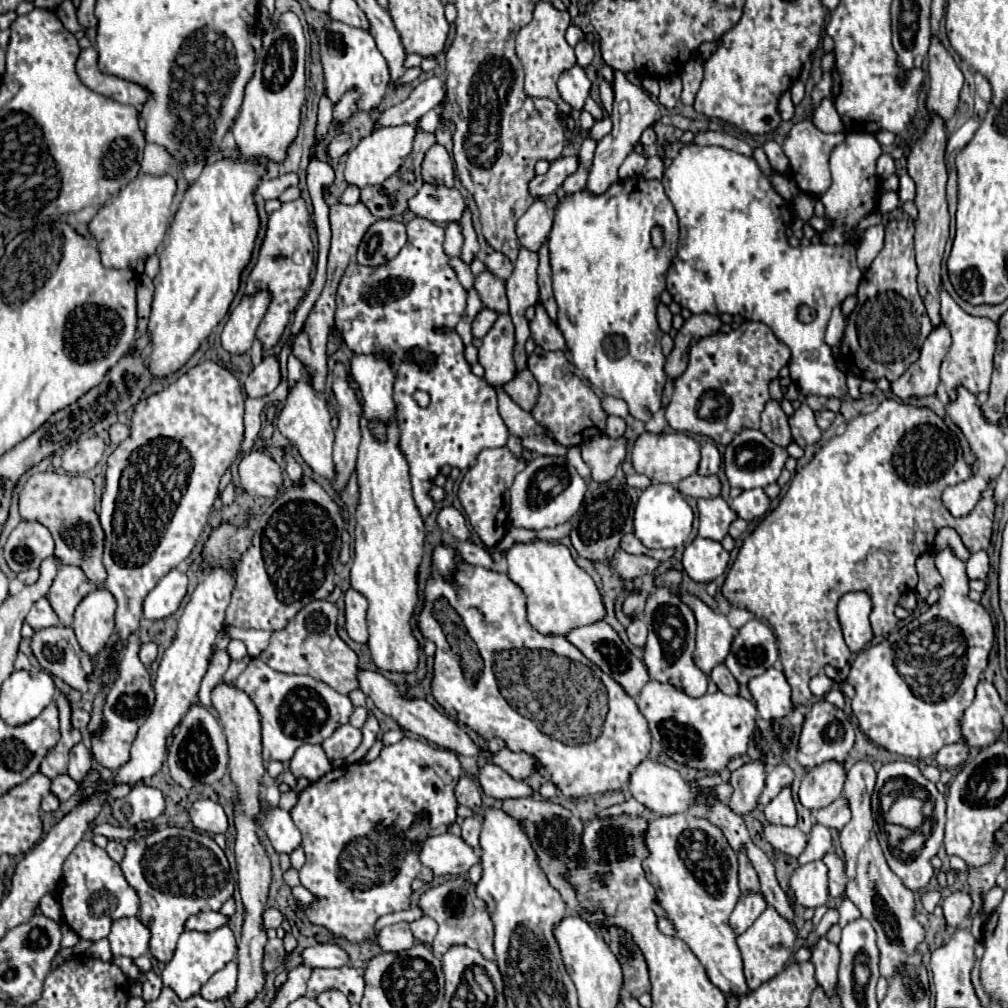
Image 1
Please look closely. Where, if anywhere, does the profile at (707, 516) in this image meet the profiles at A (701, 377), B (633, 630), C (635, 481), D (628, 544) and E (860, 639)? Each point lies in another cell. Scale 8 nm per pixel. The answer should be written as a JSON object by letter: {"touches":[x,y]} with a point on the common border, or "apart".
{"A":"apart","B":"apart","C":"apart","D":"apart","E":"apart"}

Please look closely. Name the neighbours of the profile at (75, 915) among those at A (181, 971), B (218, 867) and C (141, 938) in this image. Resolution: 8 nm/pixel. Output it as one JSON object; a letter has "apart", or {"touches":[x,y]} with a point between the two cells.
{"A":"apart","B":{"touches":[131,887]},"C":{"touches":[117,919]}}

